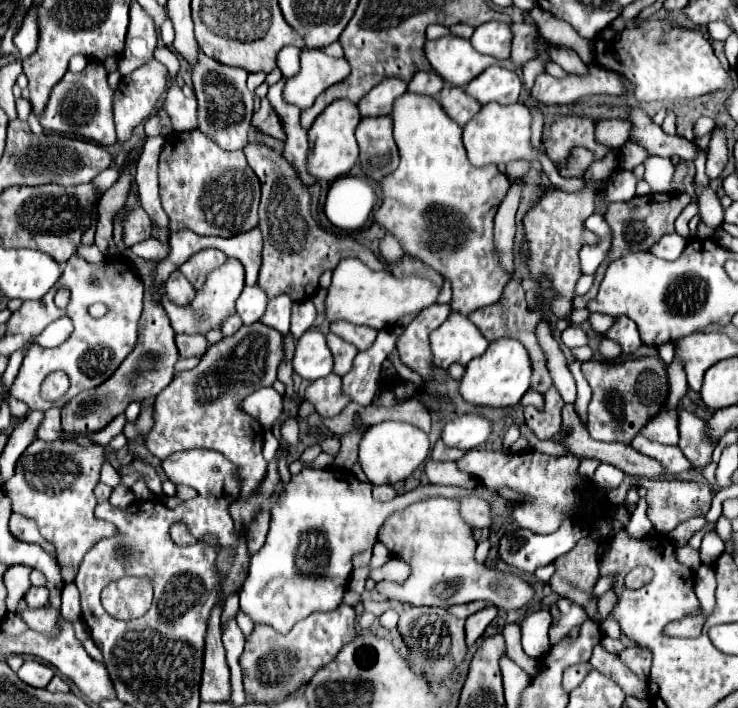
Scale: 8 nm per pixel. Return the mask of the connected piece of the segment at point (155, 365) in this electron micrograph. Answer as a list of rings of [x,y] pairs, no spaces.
[[[132,261],[134,269],[140,273],[144,285],[146,285],[146,301],[144,301],[144,311],[138,321],[138,343],[132,349],[132,353],[122,361],[122,365],[112,373],[110,379],[100,383],[100,387],[82,391],[80,395],[74,397],[74,411],[72,411],[72,401],[68,401],[62,407],[62,429],[68,433],[96,433],[104,429],[116,415],[124,413],[124,409],[134,401],[150,401],[154,399],[172,379],[174,379],[174,363],[178,361],[178,349],[174,343],[174,329],[170,327],[168,315],[162,309],[160,303],[152,301],[152,279],[150,271],[154,267],[154,261]]]

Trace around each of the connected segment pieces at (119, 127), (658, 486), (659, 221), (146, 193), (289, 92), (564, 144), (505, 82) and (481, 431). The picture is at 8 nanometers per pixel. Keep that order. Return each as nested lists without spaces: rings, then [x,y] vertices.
[[[156,59],[148,61],[134,73],[120,79],[120,85],[114,91],[114,101],[112,101],[118,143],[126,143],[132,137],[134,127],[138,127],[142,121],[146,121],[150,117],[150,113],[154,113],[156,105],[160,103],[160,99],[164,97],[164,93],[168,89],[166,85],[168,85],[168,69],[162,63],[158,63]]]
[[[646,479],[644,487],[648,489],[648,519],[652,521],[658,533],[670,533],[678,523],[690,517],[704,517],[711,507],[713,492],[708,484],[696,481],[678,481],[678,479]]]
[[[650,193],[650,195],[644,195],[644,197],[634,197],[626,203],[610,203],[608,207],[600,209],[606,223],[612,229],[612,247],[606,255],[606,261],[594,273],[594,283],[590,287],[590,293],[592,295],[598,293],[598,285],[604,277],[604,273],[606,273],[606,267],[614,259],[620,259],[622,255],[630,253],[630,251],[648,251],[656,243],[656,239],[660,239],[666,233],[672,233],[676,217],[682,213],[682,209],[690,201],[692,201],[690,195],[686,195],[686,193]]]
[[[148,137],[144,151],[136,161],[136,183],[140,189],[140,203],[142,209],[150,215],[152,225],[166,231],[168,229],[168,215],[164,213],[158,197],[158,157],[162,151],[164,139],[162,137]]]
[[[304,49],[300,63],[300,73],[284,85],[284,99],[300,109],[308,109],[322,91],[350,75],[346,59],[330,57],[322,49]]]
[[[562,117],[562,121],[552,123],[550,131],[546,133],[544,151],[554,161],[554,165],[564,163],[570,151],[578,145],[594,151],[596,159],[604,157],[604,153],[608,153],[610,147],[596,143],[594,127],[596,121],[590,117]]]
[[[500,65],[488,67],[464,87],[464,91],[470,97],[474,97],[480,105],[486,105],[492,101],[502,103],[502,105],[516,103],[520,97],[520,89],[522,89],[520,75]]]
[[[458,415],[456,419],[448,421],[440,433],[440,439],[448,447],[458,447],[470,451],[482,445],[492,433],[492,423],[488,417],[480,415]]]

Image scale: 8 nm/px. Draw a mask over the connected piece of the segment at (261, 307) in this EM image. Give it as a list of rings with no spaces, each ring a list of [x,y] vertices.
[[[258,285],[244,287],[244,291],[236,301],[236,313],[240,315],[244,325],[252,325],[264,315],[266,305],[268,305],[268,297]]]

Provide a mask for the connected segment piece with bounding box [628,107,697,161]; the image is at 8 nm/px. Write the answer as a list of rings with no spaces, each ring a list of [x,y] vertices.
[[[630,107],[628,121],[632,123],[630,139],[644,147],[650,155],[671,158],[678,155],[686,161],[693,161],[697,156],[697,145],[692,141],[680,139],[678,135],[668,135],[657,126],[644,107]]]

